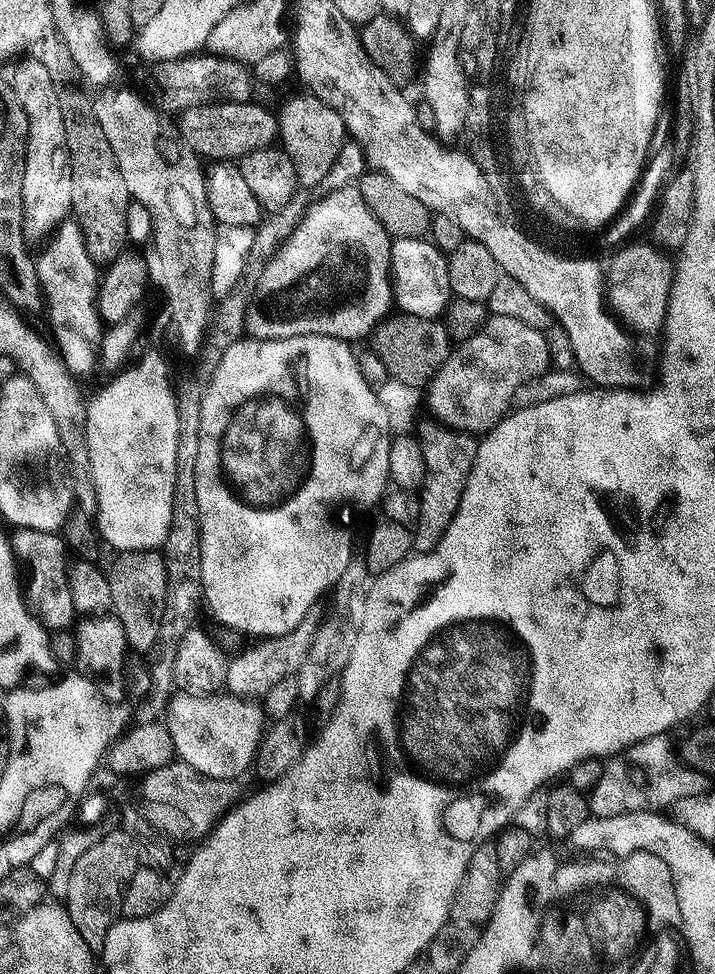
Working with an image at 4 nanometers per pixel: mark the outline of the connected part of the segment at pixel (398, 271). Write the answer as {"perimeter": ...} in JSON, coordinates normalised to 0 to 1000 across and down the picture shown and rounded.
{"perimeter":[[[552,244],[548,266],[548,303],[555,317],[566,324],[615,329],[634,307],[627,280],[627,263],[599,244]]]}

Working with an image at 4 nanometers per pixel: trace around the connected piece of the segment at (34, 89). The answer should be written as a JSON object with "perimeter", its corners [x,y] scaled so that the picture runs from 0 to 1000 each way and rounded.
{"perimeter":[[[28,60],[15,67],[14,85],[39,126],[39,149],[34,155],[31,211],[34,242],[42,248],[62,248],[90,226],[101,222],[103,187],[92,154],[92,129],[87,121],[85,91],[78,91],[67,70],[56,62]]]}

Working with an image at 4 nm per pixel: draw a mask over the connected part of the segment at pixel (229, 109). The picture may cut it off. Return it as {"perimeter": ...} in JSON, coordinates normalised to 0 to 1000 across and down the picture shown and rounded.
{"perimeter":[[[359,105],[344,107],[278,107],[249,119],[253,141],[280,162],[291,166],[330,166],[336,161],[362,152],[378,152],[387,147],[392,125],[385,114],[373,115]]]}

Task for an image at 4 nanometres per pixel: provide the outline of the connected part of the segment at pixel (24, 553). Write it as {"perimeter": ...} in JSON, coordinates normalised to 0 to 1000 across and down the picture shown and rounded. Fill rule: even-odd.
{"perimeter":[[[24,542],[15,547],[17,567],[22,571],[27,582],[31,584],[31,607],[34,615],[52,637],[69,647],[95,647],[102,644],[103,636],[108,631],[106,623],[101,617],[101,606],[95,601],[97,580],[90,580],[90,567],[92,571],[92,561],[85,551],[77,546],[59,546],[56,544],[36,544]]]}

